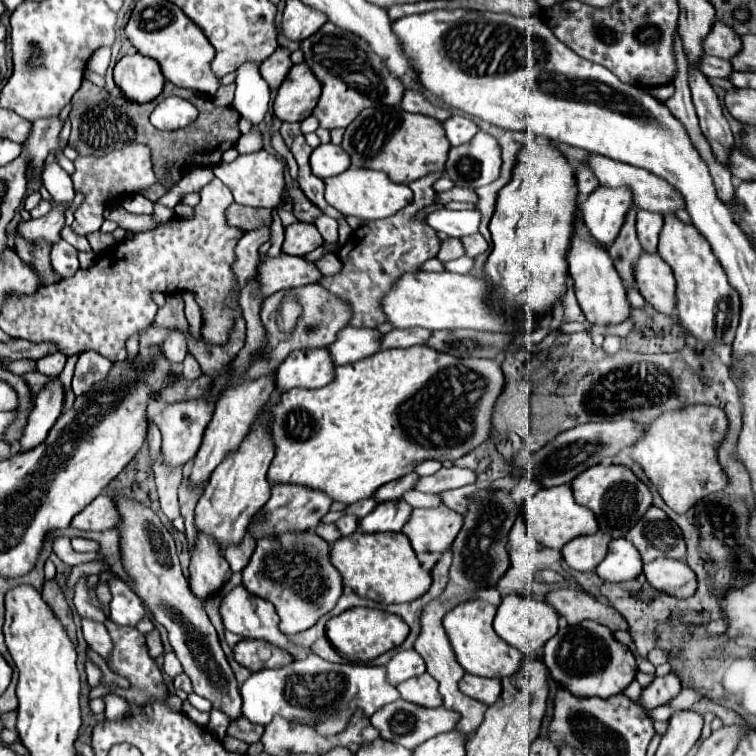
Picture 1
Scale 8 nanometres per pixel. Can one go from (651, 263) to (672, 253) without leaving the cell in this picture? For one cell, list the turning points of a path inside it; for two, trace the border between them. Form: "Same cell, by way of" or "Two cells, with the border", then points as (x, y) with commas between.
Two cells, with the border (658, 253), (658, 255), (661, 256), (661, 258), (671, 267), (671, 270), (673, 270), (673, 274), (676, 280), (676, 303), (678, 322)

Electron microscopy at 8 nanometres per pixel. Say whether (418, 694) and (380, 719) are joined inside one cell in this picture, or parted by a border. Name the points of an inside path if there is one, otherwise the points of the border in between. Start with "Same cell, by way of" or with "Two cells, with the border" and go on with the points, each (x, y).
Two cells, with the border (400, 697), (403, 700), (411, 701), (413, 702), (413, 704), (418, 704), (419, 706), (424, 706), (425, 708), (438, 708), (439, 706), (443, 705)

